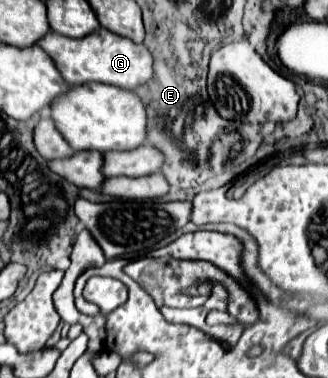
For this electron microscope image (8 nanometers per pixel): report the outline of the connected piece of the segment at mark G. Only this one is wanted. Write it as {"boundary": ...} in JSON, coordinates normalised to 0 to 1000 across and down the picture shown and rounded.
{"boundary":[[[302,71],[290,93],[265,93],[265,103],[204,103],[198,93],[155,82],[155,93],[119,103],[113,119],[131,124],[155,156],[168,156],[168,177],[180,177],[180,193],[192,193],[192,209],[210,225],[302,214],[375,235],[412,235],[448,220],[466,198],[466,151],[442,119],[405,114],[399,103],[363,98],[314,71]]]}

